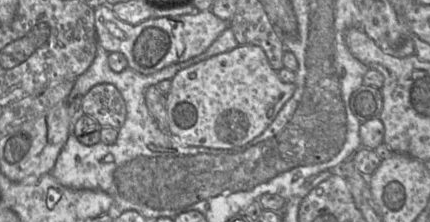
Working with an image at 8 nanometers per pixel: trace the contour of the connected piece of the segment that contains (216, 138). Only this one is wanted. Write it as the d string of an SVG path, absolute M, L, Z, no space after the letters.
M238 45L229 52L212 56L179 71L171 79L171 89L166 97L169 129L189 146L215 149L239 147L258 137L268 128L295 90L295 83L280 80L278 71L270 66L261 47Z

